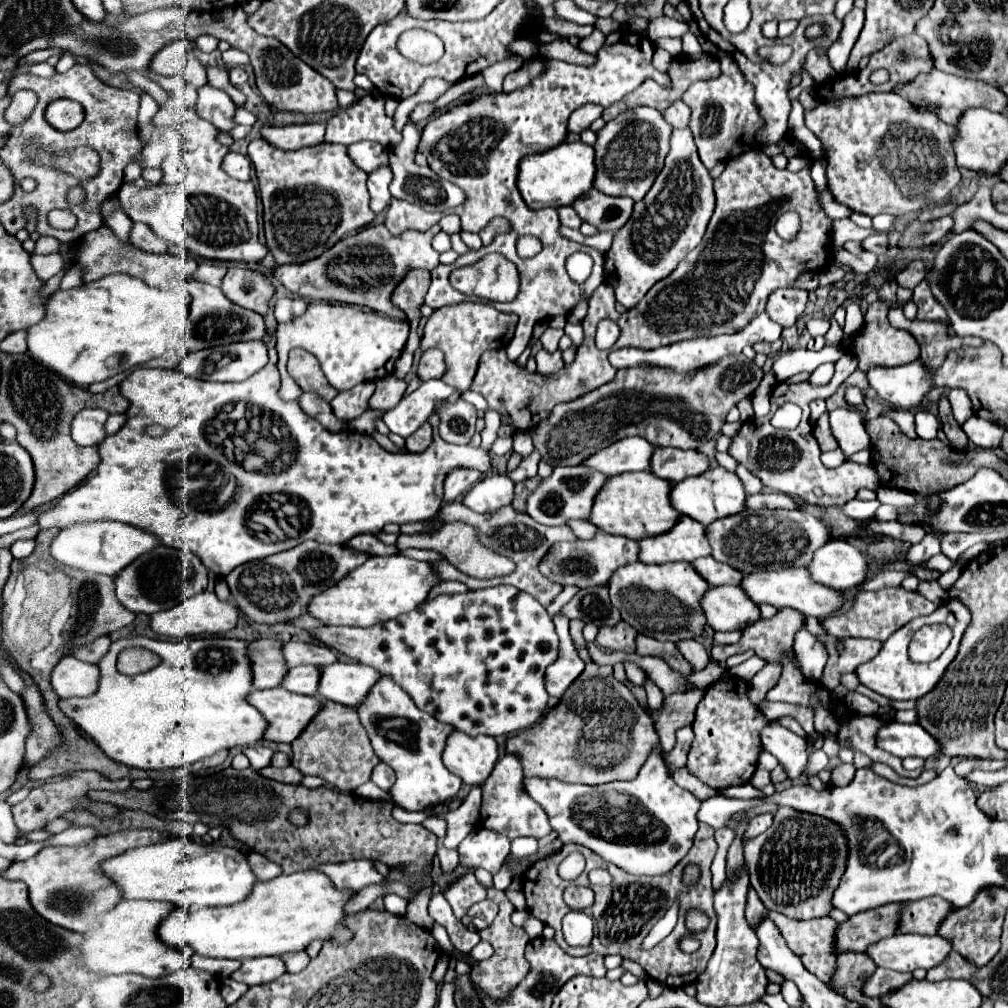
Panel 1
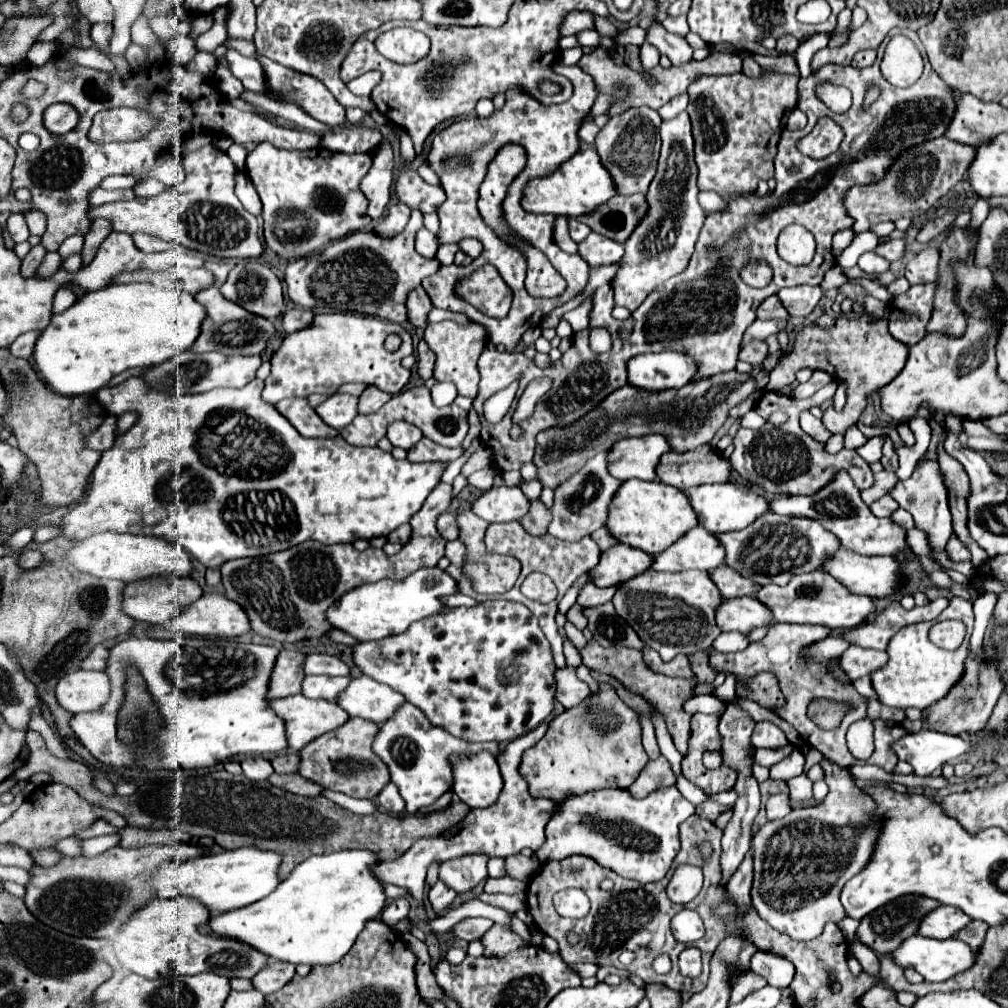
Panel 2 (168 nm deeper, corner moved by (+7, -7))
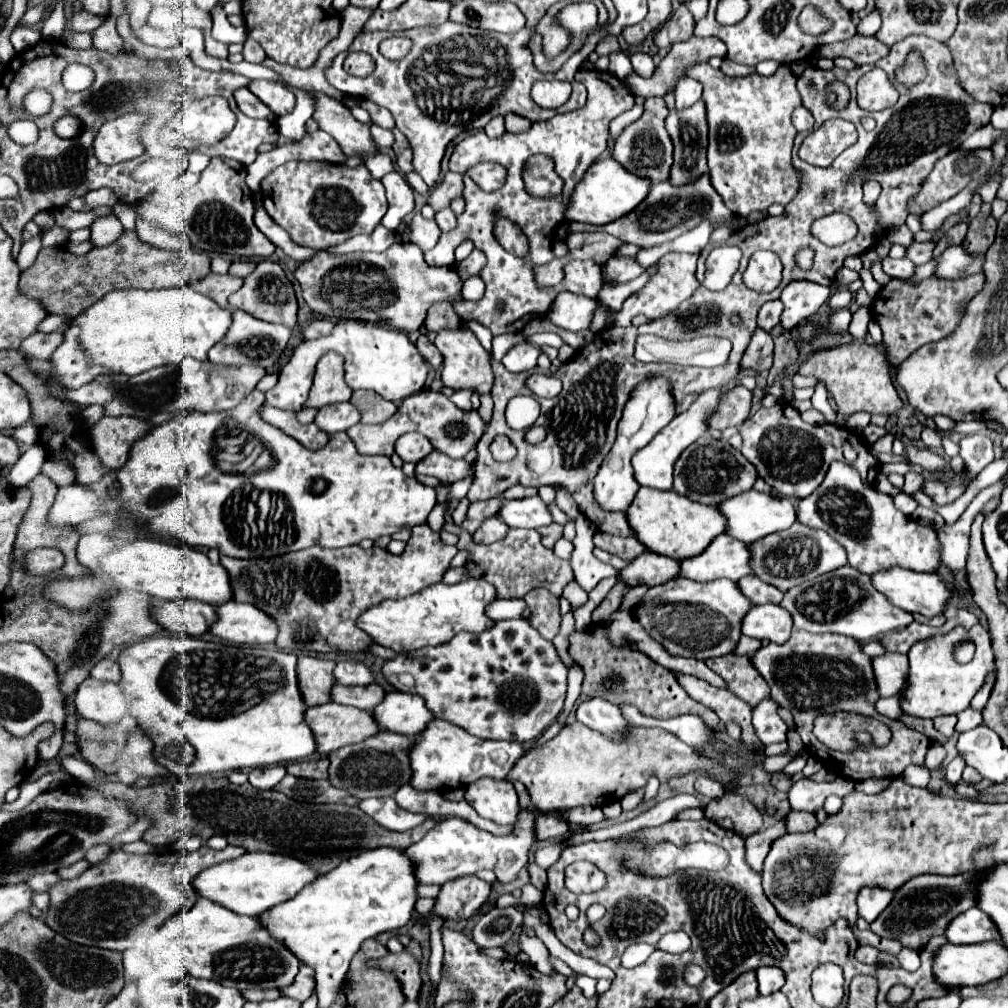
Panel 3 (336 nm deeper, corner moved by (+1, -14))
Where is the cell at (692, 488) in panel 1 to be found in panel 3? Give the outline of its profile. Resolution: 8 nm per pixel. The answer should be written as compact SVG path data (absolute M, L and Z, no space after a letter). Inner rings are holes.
M749 490L747 494L739 494L737 498L729 498L729 502L723 502L721 512L725 514L725 518L729 522L727 534L731 534L733 538L743 540L747 544L751 544L751 542L755 542L759 538L765 538L767 534L773 534L773 532L779 532L779 530L787 530L797 520L797 510L795 510L791 500L773 498L773 496L761 494L757 490Z

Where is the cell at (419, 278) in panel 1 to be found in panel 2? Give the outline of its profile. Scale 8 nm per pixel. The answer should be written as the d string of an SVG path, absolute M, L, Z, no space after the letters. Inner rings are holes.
M415 287L409 295L407 295L407 315L409 315L409 323L415 327L425 327L427 325L427 313L433 309L427 293L423 291L423 287Z

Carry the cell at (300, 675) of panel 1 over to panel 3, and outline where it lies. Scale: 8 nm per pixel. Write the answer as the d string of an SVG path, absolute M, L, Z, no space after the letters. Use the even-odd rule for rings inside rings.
M367 684L367 686L333 686L333 702L341 702L347 706L373 710L379 702L385 698L385 690L379 684Z

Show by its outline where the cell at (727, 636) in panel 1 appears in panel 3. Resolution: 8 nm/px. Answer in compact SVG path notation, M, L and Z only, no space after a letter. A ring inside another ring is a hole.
M743 636L735 648L737 654L755 654L757 650L761 648L761 642L755 640L755 638L749 638L749 636Z

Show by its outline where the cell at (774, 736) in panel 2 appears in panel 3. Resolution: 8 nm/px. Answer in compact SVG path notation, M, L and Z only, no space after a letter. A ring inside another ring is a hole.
M773 698L761 700L757 706L753 706L753 728L759 740L769 746L775 742L787 740L787 724L777 714L779 704Z

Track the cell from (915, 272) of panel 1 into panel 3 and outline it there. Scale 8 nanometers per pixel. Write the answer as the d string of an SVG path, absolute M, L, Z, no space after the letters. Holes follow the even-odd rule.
M949 246L939 258L935 274L939 278L965 278L983 272L983 256L971 256L965 246Z

